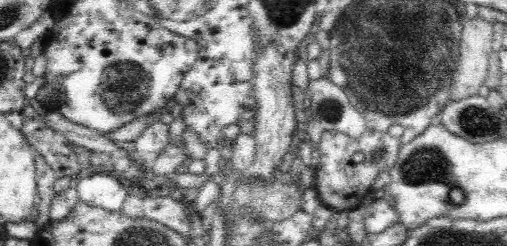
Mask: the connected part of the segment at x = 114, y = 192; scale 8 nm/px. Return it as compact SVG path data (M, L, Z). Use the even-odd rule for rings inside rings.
M108 168L96 170L87 178L82 178L77 185L79 200L91 207L106 209L108 212L121 212L124 201L130 194L124 188L128 188L126 183Z

